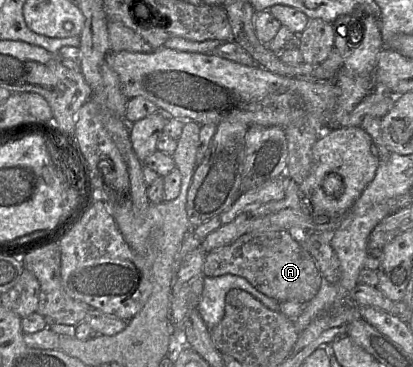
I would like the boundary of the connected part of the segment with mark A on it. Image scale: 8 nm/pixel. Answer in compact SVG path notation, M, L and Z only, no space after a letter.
M288 230L245 234L206 254L205 277L233 274L247 279L258 291L277 301L306 303L317 293L322 276L312 257Z

